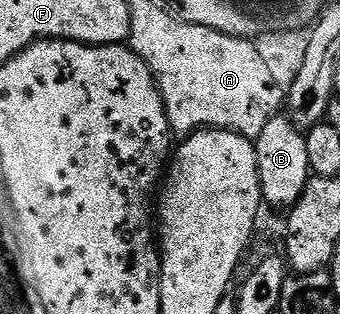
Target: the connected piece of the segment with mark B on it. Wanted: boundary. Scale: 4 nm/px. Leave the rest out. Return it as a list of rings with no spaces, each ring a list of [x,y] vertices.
[[[278,113],[267,121],[263,133],[255,137],[257,168],[261,182],[261,197],[266,204],[288,209],[294,207],[309,183],[311,170],[307,157],[306,132],[290,119],[288,114]]]

